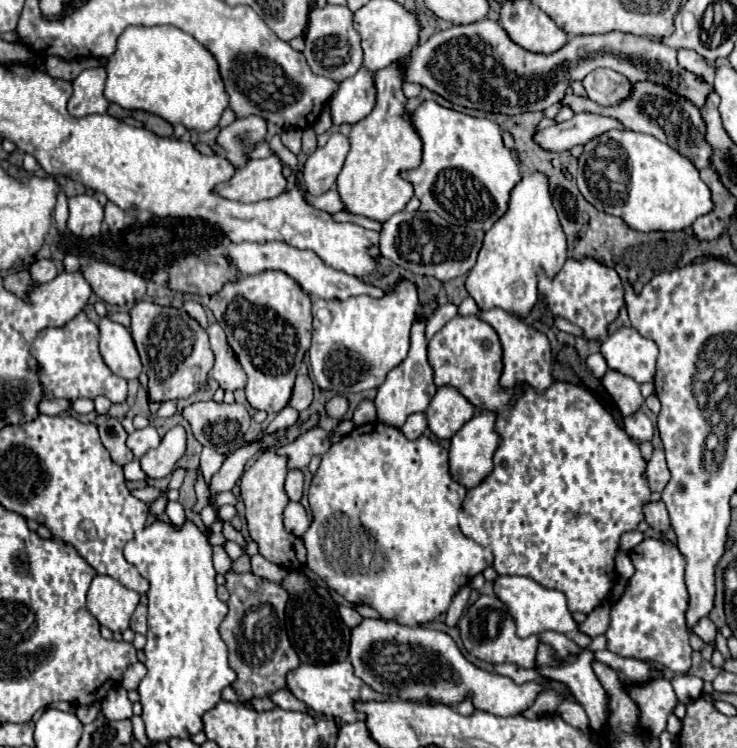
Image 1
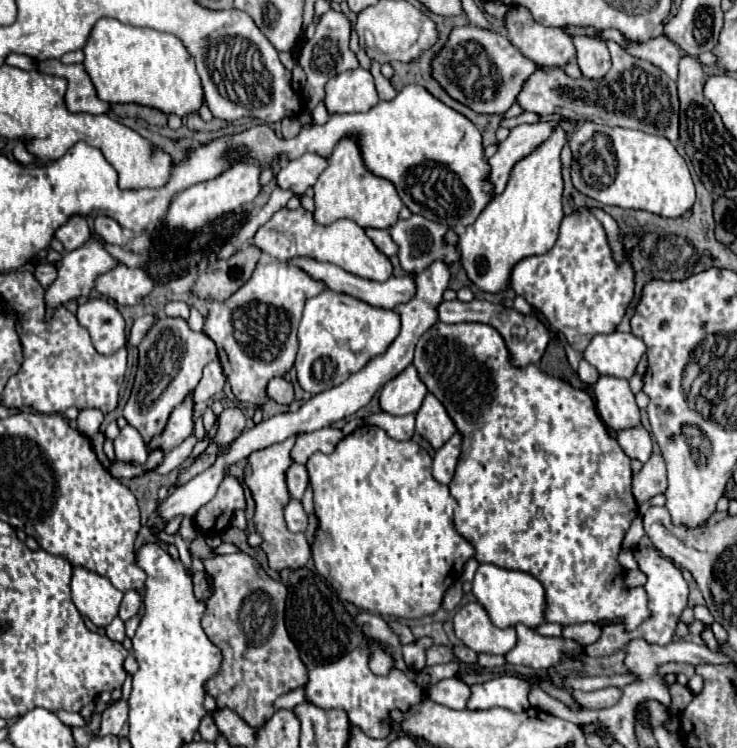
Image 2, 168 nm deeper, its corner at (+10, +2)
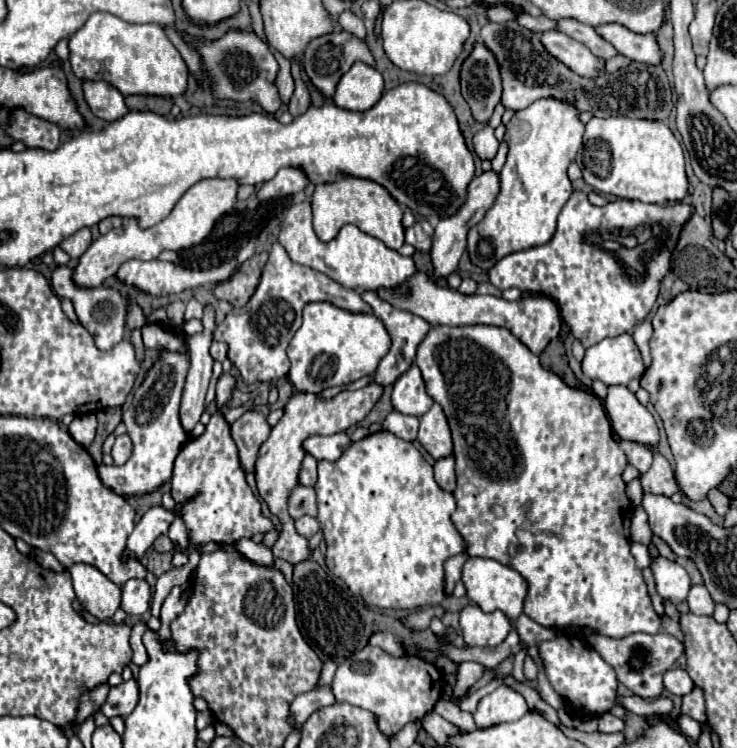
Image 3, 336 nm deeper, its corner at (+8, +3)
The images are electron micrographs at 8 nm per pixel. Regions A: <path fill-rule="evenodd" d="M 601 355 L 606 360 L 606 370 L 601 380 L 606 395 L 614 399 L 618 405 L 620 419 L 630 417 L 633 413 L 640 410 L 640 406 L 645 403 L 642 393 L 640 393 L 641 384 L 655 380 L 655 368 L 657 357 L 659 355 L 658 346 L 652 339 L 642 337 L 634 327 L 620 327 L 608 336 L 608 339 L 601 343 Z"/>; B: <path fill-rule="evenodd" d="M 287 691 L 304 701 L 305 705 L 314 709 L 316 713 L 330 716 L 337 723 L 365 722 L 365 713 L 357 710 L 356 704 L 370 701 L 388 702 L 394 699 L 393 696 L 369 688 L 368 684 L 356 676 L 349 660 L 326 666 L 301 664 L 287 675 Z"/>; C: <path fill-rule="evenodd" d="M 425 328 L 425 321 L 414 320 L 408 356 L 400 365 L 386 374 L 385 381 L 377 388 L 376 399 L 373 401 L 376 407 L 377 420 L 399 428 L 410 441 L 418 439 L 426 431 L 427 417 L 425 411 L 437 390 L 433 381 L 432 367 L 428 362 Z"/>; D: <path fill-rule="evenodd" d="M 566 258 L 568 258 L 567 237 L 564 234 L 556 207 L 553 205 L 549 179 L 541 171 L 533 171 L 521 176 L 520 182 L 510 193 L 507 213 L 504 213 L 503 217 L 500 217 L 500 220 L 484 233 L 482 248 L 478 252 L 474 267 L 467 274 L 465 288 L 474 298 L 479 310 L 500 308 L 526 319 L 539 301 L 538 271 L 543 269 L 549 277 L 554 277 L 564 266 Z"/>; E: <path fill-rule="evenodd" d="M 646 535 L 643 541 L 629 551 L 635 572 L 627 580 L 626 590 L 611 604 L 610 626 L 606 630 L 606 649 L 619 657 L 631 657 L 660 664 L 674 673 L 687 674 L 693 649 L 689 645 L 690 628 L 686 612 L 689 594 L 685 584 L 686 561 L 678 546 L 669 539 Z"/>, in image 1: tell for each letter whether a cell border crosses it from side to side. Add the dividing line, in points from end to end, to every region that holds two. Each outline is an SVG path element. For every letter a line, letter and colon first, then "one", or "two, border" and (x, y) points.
A: two, border (609, 368), (630, 376), (640, 384)
B: one
C: two, border (424, 412), (412, 413), (398, 427)
D: one
E: one

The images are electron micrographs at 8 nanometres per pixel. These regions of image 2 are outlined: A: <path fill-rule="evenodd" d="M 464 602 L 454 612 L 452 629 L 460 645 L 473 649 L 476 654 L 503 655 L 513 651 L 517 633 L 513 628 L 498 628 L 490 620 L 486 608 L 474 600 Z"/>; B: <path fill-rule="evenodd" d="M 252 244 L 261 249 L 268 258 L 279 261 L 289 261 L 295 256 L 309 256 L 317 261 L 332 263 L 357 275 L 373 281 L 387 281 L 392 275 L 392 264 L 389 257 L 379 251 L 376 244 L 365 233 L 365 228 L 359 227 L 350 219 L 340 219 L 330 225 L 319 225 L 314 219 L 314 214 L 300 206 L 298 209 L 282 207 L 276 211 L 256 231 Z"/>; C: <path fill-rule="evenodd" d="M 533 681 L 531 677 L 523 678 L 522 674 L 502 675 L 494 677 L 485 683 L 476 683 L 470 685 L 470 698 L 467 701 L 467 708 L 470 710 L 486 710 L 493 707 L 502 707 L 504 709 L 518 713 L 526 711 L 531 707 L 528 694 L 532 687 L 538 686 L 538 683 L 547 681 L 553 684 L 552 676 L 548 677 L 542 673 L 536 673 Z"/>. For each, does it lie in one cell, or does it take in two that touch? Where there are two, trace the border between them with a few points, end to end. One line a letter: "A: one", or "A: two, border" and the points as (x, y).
A: one
B: one
C: one

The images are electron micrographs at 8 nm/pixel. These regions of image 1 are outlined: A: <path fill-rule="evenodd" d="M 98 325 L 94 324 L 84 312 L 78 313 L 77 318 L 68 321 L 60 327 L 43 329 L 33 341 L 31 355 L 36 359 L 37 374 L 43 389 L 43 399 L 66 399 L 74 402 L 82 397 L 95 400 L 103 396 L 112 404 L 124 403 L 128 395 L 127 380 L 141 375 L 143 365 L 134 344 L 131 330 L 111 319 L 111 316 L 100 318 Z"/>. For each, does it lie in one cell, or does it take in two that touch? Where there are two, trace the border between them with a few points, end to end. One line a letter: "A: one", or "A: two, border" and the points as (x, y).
A: two, border (97, 325), (98, 351), (103, 362), (113, 372), (126, 380)

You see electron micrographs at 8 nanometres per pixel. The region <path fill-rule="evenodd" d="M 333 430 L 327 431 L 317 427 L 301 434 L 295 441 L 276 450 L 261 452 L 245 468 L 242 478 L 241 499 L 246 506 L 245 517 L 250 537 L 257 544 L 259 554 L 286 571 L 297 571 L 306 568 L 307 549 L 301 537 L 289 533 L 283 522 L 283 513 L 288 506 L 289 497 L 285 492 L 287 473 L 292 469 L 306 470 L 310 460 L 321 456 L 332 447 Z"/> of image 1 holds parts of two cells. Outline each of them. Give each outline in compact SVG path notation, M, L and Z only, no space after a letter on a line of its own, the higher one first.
M317 427L301 434L295 441L288 442L288 445L276 449L276 454L288 457L289 470L306 470L310 460L316 456L321 456L332 447L333 430L327 431Z
M275 450L261 452L245 468L242 478L241 499L246 506L245 517L250 537L257 544L259 554L286 571L306 568L307 549L301 537L289 533L283 522L283 513L288 506L289 497L285 492L288 457L276 454Z

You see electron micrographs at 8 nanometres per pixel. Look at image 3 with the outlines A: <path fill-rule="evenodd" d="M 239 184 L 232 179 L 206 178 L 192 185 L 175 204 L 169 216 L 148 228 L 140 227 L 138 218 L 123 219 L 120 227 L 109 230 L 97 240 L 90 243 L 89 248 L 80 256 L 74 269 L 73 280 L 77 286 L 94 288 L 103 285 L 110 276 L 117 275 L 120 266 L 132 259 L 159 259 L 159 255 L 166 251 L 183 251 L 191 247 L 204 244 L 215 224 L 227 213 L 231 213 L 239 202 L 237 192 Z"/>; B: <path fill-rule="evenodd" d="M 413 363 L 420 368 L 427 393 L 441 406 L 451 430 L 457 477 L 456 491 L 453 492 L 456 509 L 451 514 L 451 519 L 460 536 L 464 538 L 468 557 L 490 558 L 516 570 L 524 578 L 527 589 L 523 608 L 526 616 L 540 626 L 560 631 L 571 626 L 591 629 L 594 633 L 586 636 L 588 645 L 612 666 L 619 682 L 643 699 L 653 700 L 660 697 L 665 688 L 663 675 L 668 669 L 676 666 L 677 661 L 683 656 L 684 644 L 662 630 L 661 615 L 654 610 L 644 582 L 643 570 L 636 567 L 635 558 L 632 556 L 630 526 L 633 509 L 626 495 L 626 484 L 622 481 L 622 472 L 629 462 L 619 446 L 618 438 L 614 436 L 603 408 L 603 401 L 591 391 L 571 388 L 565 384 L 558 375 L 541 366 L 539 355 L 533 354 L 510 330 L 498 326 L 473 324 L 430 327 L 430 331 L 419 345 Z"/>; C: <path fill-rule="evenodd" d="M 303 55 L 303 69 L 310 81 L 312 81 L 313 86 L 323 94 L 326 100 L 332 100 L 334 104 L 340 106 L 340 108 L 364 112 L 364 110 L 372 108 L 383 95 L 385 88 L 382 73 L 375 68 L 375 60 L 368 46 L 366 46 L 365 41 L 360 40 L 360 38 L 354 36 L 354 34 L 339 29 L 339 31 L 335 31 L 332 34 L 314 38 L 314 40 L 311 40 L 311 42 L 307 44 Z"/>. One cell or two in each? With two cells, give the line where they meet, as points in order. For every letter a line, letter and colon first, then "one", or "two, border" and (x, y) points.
A: one
B: two, border (662, 630), (652, 634), (636, 631), (617, 638), (594, 632)
C: two, border (374, 66), (357, 60), (337, 82), (332, 99)

